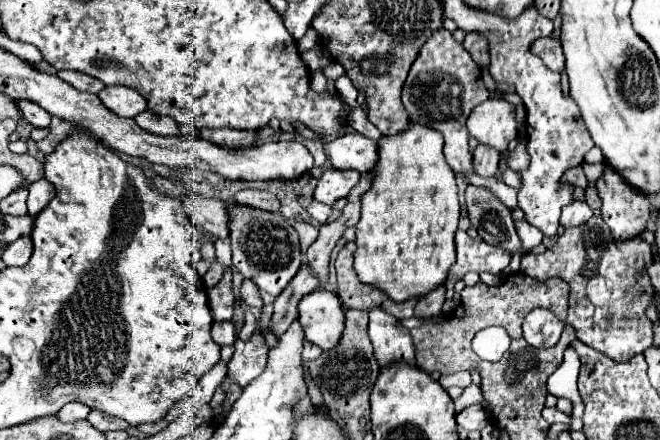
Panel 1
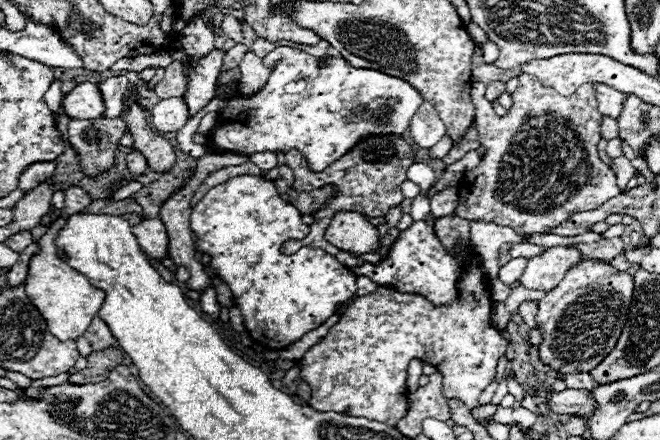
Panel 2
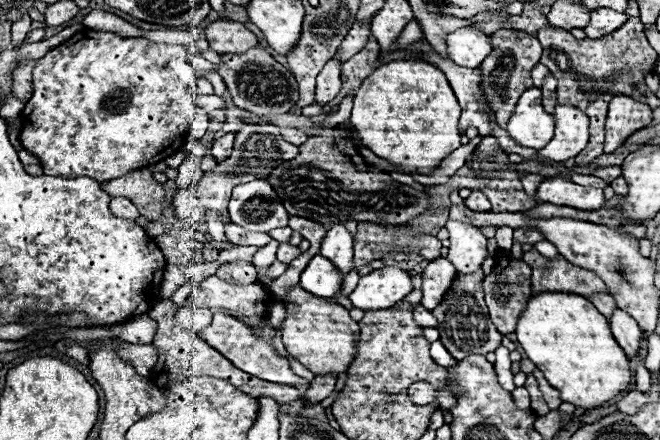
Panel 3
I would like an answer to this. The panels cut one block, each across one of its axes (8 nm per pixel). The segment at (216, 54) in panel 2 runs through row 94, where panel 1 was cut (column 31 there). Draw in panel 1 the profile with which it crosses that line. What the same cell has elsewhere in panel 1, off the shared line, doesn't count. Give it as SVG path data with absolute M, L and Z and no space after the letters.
M40 178L32 186L28 186L28 190L28 214L38 216L40 210L54 198L54 186L46 178Z

